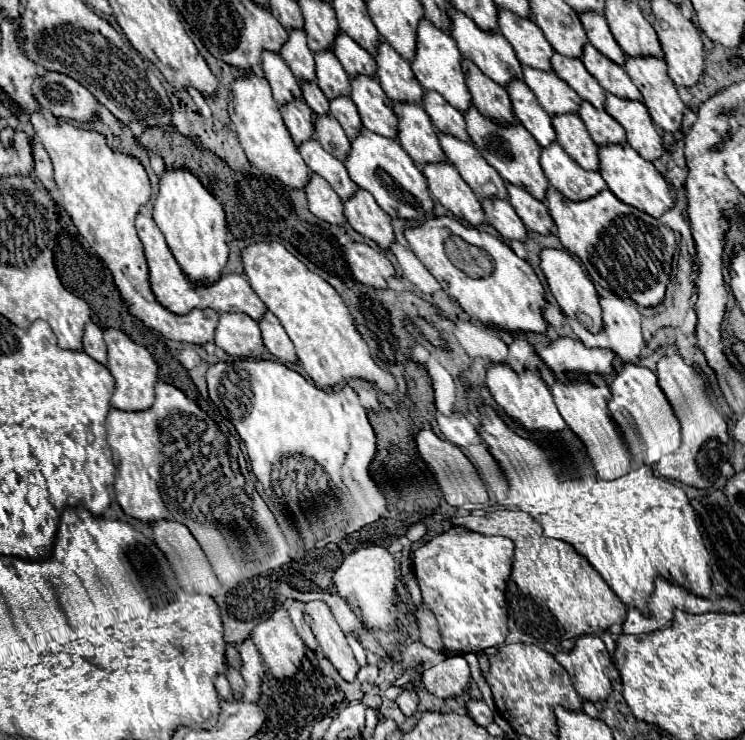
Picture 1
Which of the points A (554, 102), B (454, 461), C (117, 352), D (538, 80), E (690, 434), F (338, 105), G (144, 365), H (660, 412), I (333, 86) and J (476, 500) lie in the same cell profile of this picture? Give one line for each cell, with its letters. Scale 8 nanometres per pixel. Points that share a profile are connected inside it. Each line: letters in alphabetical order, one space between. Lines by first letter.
A D
B J
C G
E
F
H
I

